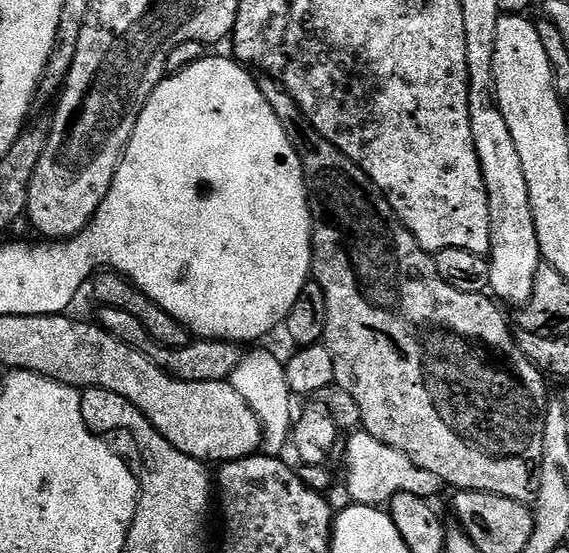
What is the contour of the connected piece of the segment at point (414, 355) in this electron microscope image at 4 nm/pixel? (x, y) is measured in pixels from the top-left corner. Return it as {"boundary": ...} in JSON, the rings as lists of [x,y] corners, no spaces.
{"boundary":[[[270,77],[260,78],[258,84],[263,90],[265,101],[269,101],[269,109],[277,113],[285,129],[285,137],[289,137],[293,149],[297,149],[299,154],[307,186],[307,200],[311,206],[311,275],[313,282],[321,285],[321,293],[325,293],[325,333],[322,344],[333,357],[334,386],[346,389],[353,401],[357,401],[357,409],[361,409],[362,430],[377,437],[377,441],[405,453],[405,457],[409,457],[413,465],[433,473],[433,477],[437,477],[440,484],[447,486],[448,483],[455,491],[484,491],[527,503],[535,494],[539,466],[543,460],[543,434],[549,402],[546,383],[548,380],[544,372],[533,366],[525,353],[521,353],[516,332],[511,332],[511,327],[503,316],[504,308],[486,294],[461,293],[461,289],[453,289],[453,285],[444,281],[441,273],[437,273],[434,258],[428,251],[421,249],[421,245],[417,245],[413,233],[409,233],[409,229],[405,229],[405,225],[393,213],[387,196],[376,187],[375,182],[357,164],[349,161],[349,157],[345,157],[345,153],[341,153],[341,149],[337,149],[333,141],[325,141],[325,137],[321,137],[317,129],[313,129],[297,101],[289,97],[286,89]]]}

